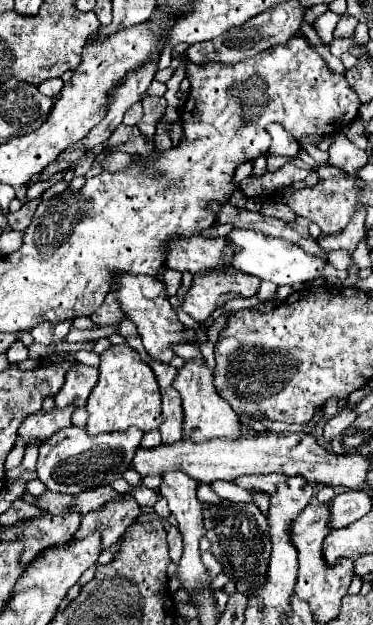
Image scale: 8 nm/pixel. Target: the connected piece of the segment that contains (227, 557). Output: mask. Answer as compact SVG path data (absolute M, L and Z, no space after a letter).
M222 501L214 507L204 507L204 537L210 541L212 555L222 563L222 571L236 585L236 591L252 595L264 587L268 577L268 561L272 551L272 541L268 533L266 517L254 507L254 503L234 503Z

